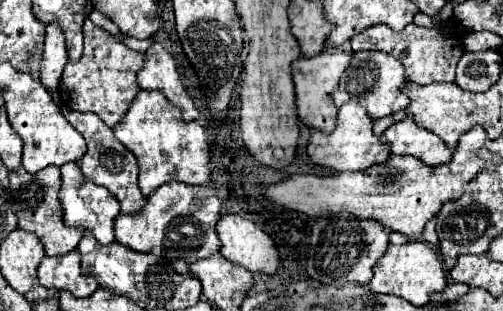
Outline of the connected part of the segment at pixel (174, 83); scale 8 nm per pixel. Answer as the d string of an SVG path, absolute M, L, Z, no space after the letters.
M154 42L146 50L146 60L142 72L138 74L138 84L142 90L162 92L168 98L168 102L182 112L182 120L198 118L198 110L180 82L180 74L174 66L174 58L158 42Z

